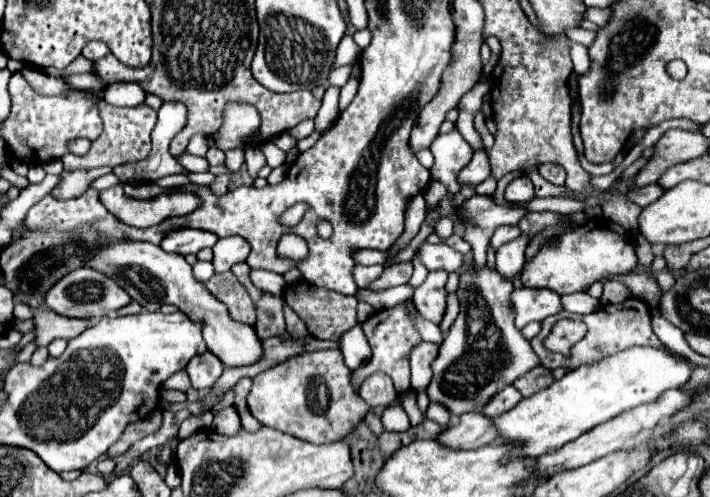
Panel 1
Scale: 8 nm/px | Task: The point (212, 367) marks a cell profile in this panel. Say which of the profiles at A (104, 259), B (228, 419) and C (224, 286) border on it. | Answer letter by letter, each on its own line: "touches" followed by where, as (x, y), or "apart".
A: touches (217, 356)
B: apart
C: apart

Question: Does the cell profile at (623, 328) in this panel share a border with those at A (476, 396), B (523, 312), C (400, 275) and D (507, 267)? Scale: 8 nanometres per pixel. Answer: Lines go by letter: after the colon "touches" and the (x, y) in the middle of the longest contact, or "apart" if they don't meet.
A: touches (534, 352)
B: touches (551, 315)
C: apart
D: apart

